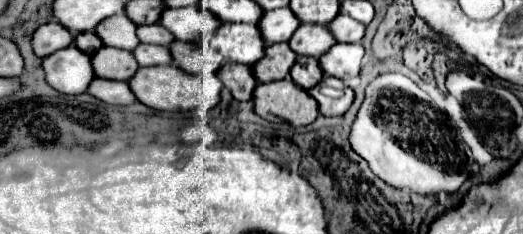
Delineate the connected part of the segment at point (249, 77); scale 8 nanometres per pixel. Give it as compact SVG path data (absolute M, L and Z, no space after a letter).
M229 62L219 70L219 78L237 100L253 100L253 92L259 84L253 74L253 66Z

